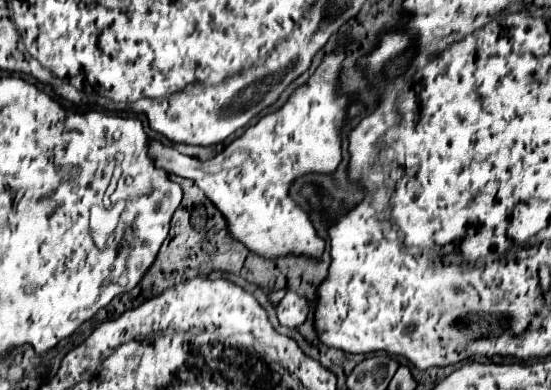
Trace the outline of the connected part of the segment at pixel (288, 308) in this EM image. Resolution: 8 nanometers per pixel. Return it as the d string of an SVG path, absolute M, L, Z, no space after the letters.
M289 291L283 301L277 305L279 323L285 327L299 327L309 315L309 301L293 291Z

